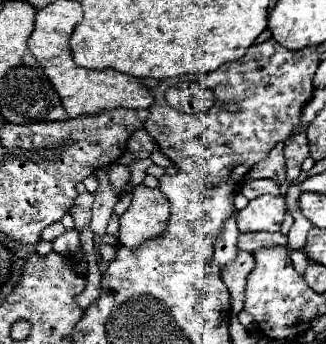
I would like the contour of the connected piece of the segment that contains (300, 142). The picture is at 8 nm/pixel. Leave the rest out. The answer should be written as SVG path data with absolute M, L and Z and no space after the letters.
M300 129L300 133L292 135L292 139L286 141L284 157L286 157L286 179L296 181L300 175L300 165L308 157L308 141L304 129Z

